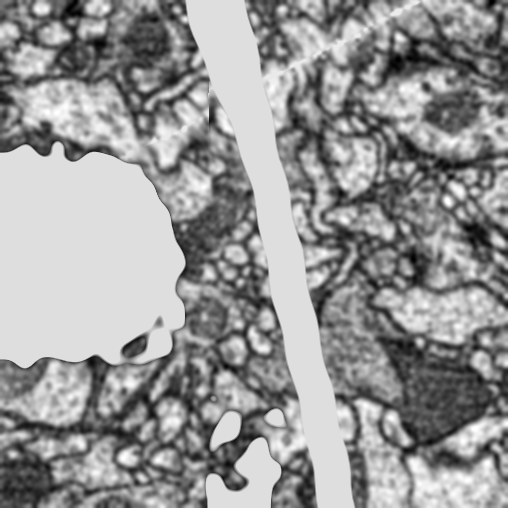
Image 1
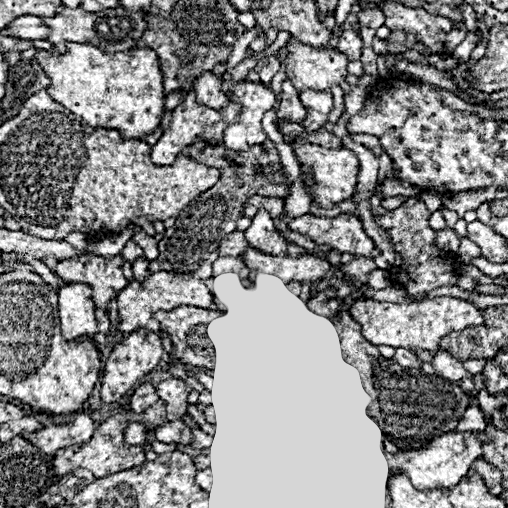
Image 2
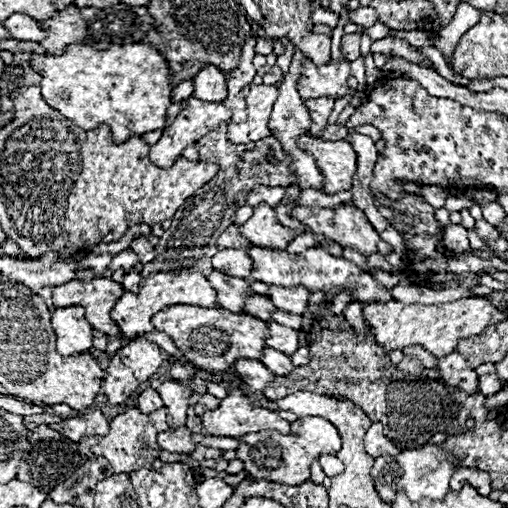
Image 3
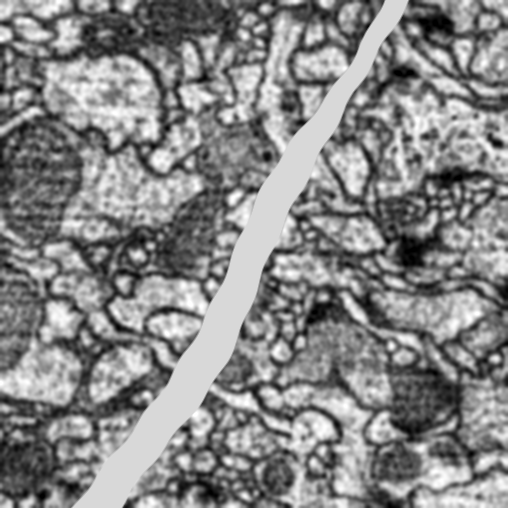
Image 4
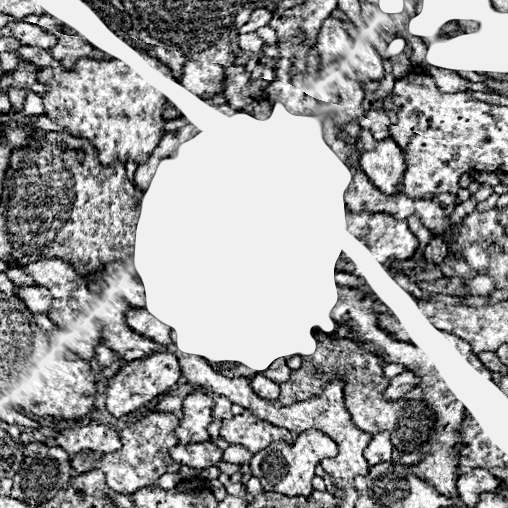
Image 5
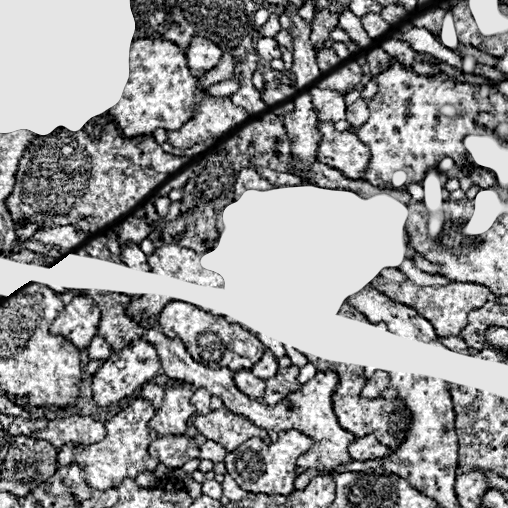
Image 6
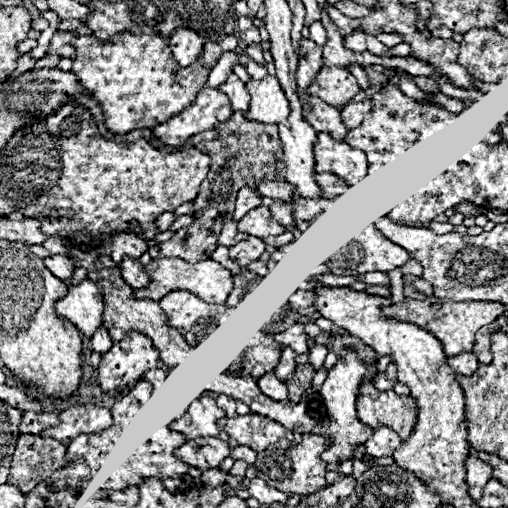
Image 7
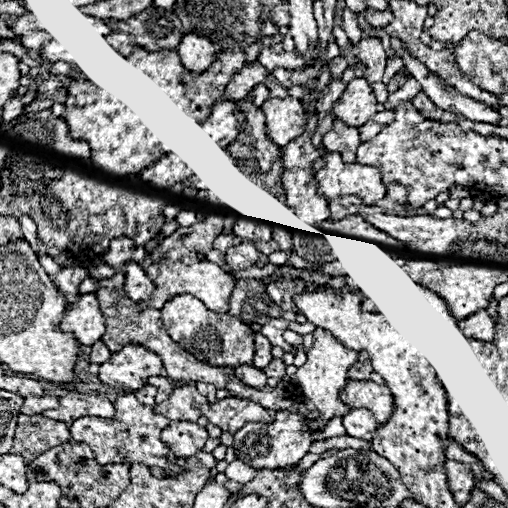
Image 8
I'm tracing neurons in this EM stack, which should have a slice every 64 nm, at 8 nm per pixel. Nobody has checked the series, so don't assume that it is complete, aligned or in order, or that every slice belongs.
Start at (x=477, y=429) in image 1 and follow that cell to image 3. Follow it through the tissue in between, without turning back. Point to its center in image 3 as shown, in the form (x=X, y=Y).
(x=427, y=473)

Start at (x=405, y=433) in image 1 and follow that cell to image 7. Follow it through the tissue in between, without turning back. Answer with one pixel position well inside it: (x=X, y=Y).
(x=384, y=441)

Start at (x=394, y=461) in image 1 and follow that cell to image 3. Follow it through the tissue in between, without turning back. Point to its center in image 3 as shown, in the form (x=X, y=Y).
(x=356, y=487)

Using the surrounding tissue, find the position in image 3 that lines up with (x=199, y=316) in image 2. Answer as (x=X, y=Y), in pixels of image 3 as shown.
(x=198, y=315)

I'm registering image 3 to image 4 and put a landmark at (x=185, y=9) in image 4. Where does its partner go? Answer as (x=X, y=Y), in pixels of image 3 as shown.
(x=212, y=27)

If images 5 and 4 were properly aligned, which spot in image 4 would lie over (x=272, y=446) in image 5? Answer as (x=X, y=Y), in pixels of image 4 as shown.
(x=275, y=454)

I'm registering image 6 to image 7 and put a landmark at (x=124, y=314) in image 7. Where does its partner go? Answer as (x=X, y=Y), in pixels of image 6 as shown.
(x=125, y=325)

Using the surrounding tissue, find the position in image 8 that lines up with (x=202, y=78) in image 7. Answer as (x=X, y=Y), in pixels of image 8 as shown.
(x=215, y=94)

